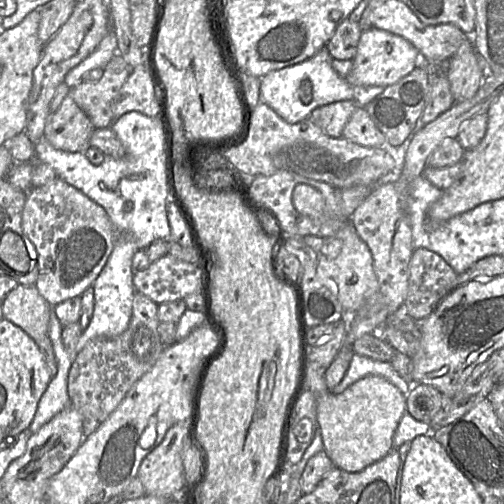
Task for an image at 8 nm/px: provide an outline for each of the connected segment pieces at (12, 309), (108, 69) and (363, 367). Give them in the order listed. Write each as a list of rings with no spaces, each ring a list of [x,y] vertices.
[[[18,285],[3,300],[2,317],[22,328],[36,343],[48,335],[51,305],[35,285]]]
[[[118,53],[104,67],[99,81],[82,82],[70,88],[69,95],[96,129],[111,127],[115,120],[115,100],[131,71],[132,68]]]
[[[354,354],[349,368],[337,386],[331,390],[334,394],[344,392],[350,385],[366,376],[380,376],[395,385],[406,396],[408,383],[392,367],[391,363],[373,360],[366,356]]]

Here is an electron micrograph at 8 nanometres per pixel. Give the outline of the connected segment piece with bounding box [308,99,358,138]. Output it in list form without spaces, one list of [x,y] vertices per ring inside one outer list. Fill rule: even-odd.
[[[343,100],[316,108],[308,119],[326,135],[333,138],[343,136],[343,129],[356,110],[358,104],[353,100]]]

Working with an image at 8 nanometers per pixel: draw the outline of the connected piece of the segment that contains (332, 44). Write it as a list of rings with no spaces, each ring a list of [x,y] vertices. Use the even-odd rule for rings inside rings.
[[[344,20],[327,43],[332,58],[353,60],[363,31],[360,23]]]

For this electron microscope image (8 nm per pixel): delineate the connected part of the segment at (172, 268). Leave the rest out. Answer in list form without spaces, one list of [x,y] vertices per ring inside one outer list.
[[[166,254],[146,269],[134,272],[135,290],[158,305],[199,292],[201,269]]]

